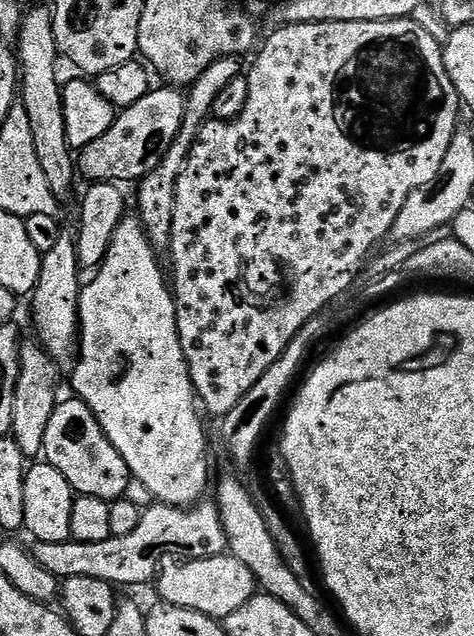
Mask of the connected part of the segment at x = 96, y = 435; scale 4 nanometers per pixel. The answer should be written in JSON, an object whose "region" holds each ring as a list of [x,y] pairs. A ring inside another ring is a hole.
{"region":[[[69,396],[65,402],[64,399],[57,401],[54,416],[50,416],[50,424],[46,427],[42,458],[66,476],[70,488],[77,495],[98,496],[98,500],[106,500],[110,504],[124,497],[130,481],[126,460],[122,460],[118,448],[110,444],[94,412],[90,412],[88,405],[75,396]]]}

